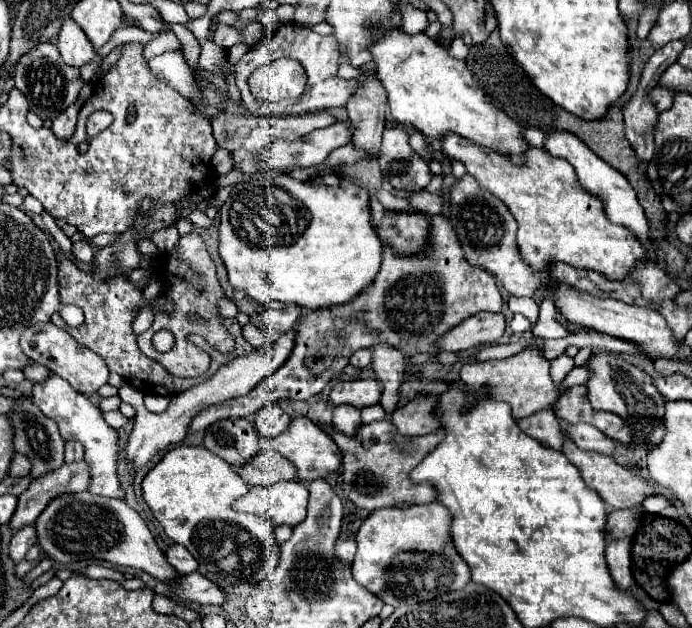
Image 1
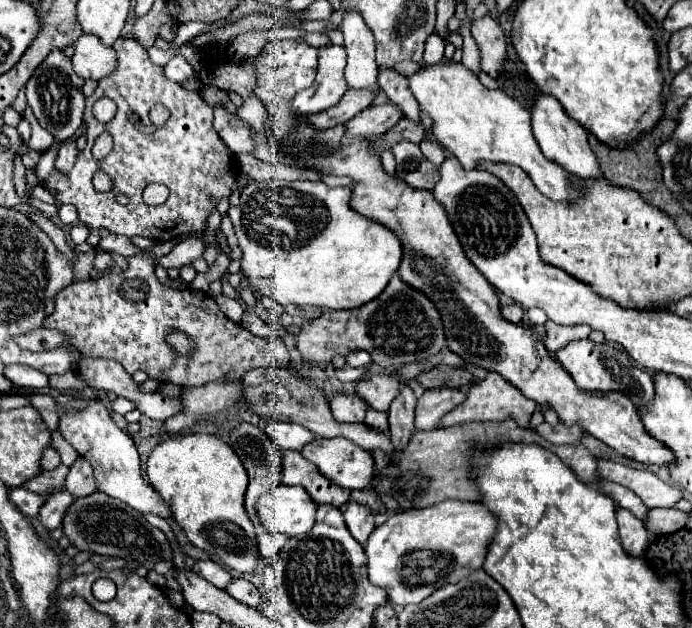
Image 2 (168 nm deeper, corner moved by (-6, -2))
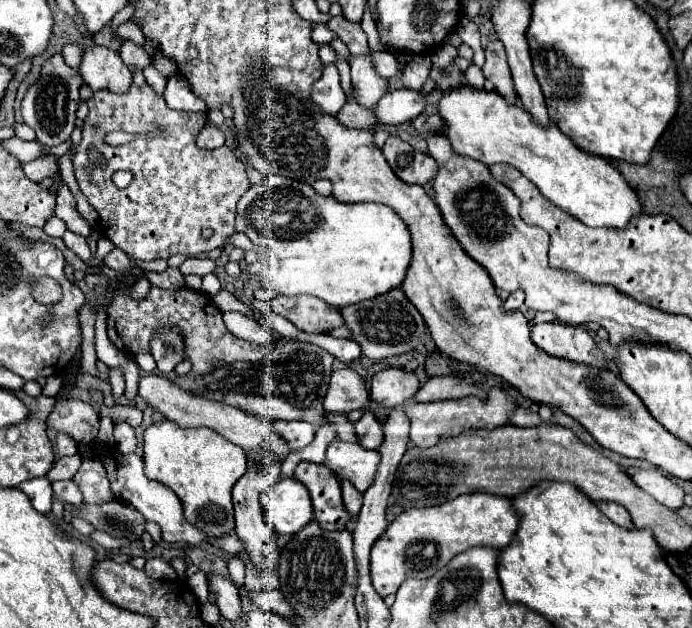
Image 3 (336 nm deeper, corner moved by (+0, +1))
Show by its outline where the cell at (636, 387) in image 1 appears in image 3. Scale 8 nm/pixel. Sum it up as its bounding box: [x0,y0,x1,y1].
[530,320,604,366]

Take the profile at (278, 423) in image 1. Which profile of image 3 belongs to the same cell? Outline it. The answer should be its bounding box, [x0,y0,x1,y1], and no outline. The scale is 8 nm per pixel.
[272,420,314,450]

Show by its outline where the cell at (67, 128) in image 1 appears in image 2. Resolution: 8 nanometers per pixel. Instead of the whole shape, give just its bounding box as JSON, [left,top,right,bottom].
[56,139,78,171]

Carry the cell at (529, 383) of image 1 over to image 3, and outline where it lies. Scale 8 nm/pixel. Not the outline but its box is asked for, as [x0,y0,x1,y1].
[404,388,516,448]

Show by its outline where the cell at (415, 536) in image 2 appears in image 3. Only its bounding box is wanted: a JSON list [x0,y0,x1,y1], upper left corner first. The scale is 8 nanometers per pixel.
[370,492,520,598]

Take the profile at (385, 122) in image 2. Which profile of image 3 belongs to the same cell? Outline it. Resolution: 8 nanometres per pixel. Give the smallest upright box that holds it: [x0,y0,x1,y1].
[374,88,426,126]

